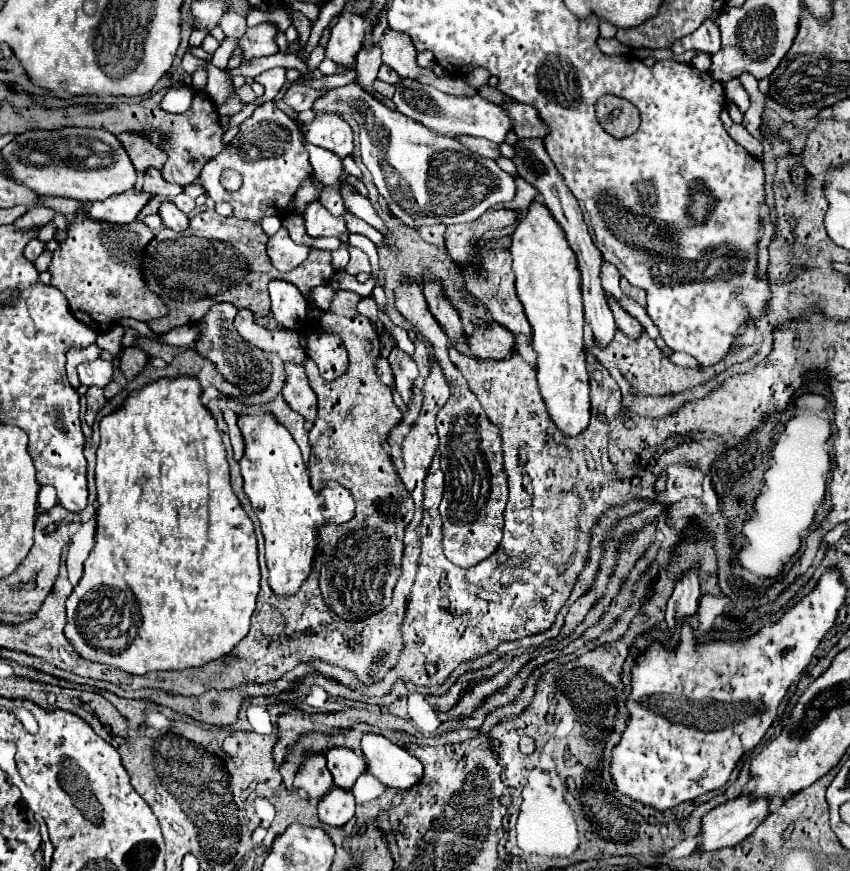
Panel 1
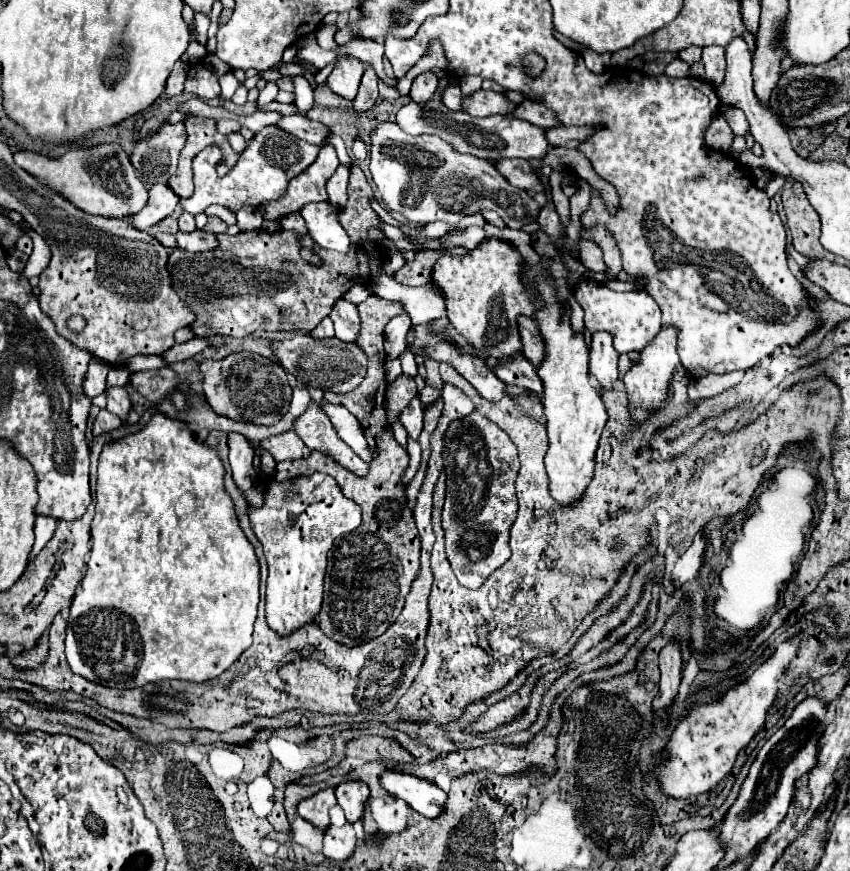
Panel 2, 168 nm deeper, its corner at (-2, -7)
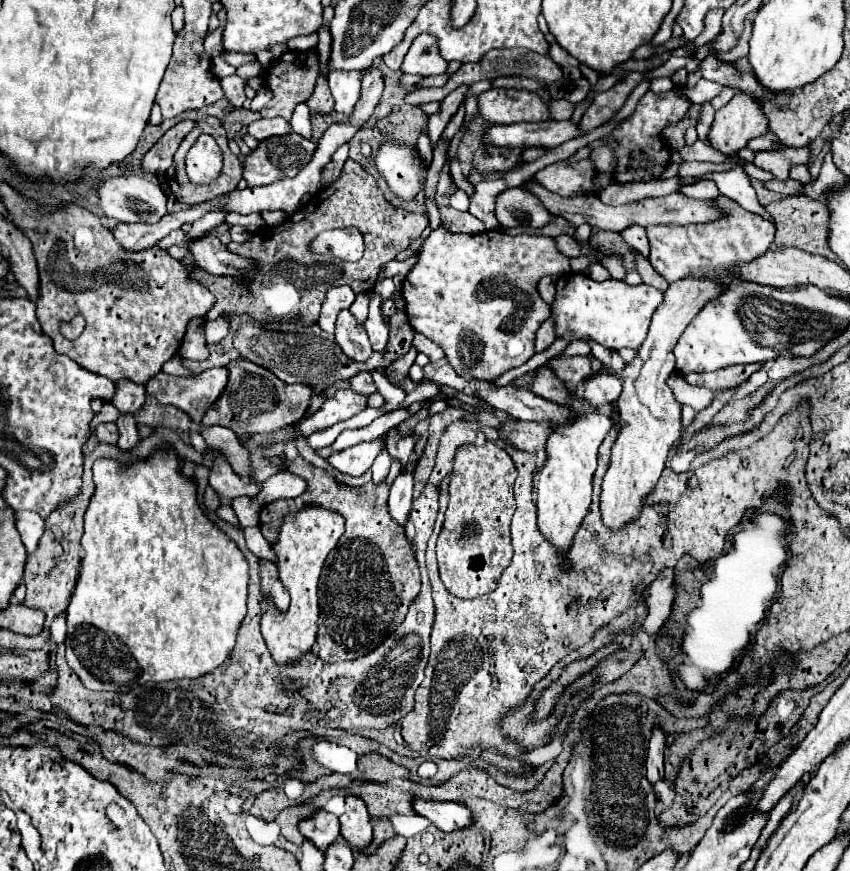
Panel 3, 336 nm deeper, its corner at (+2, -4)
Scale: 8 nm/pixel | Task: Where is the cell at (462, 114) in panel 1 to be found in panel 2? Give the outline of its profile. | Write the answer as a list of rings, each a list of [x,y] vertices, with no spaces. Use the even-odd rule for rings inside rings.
[[[442,78],[440,86],[434,94],[432,102],[426,104],[416,104],[416,102],[408,102],[406,106],[402,106],[402,110],[396,114],[396,124],[408,132],[408,134],[438,134],[442,140],[446,140],[454,150],[458,152],[466,152],[466,154],[474,154],[478,158],[544,158],[548,152],[548,140],[546,140],[546,130],[514,118],[514,116],[506,116],[506,118],[474,118],[466,112],[450,112],[442,102],[440,102],[440,92],[448,86],[448,80]]]

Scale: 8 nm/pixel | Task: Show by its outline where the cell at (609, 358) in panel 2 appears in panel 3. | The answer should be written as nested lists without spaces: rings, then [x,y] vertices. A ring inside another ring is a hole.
[[[604,369],[584,379],[584,399],[592,405],[608,405],[618,399],[622,391],[622,381],[618,373]]]

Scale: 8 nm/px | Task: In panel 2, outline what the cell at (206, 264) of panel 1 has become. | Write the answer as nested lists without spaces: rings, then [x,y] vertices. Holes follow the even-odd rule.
[[[352,164],[352,168],[350,168],[350,184],[348,184],[348,202],[346,202],[346,206],[338,212],[338,218],[340,218],[338,222],[340,222],[340,224],[344,226],[344,230],[348,232],[352,248],[350,248],[348,254],[336,254],[336,252],[324,250],[324,248],[316,250],[316,252],[322,256],[322,260],[324,260],[322,266],[310,266],[306,260],[300,258],[300,248],[302,248],[302,246],[306,246],[306,248],[312,246],[312,248],[314,248],[314,240],[312,240],[310,234],[298,234],[298,232],[294,232],[294,230],[292,230],[292,232],[276,230],[276,232],[272,232],[272,234],[270,234],[270,232],[264,232],[264,230],[252,230],[252,232],[240,232],[240,234],[236,234],[236,236],[218,234],[218,242],[220,242],[218,250],[212,250],[212,252],[206,252],[206,254],[190,254],[188,250],[182,250],[182,248],[172,250],[170,260],[168,260],[168,270],[170,270],[170,276],[172,276],[172,286],[174,286],[174,290],[178,292],[178,296],[182,298],[182,302],[188,304],[188,306],[194,310],[194,314],[196,314],[196,322],[194,322],[194,326],[192,326],[192,332],[194,332],[196,336],[216,336],[216,334],[218,334],[218,336],[232,336],[232,338],[244,338],[244,336],[252,334],[254,330],[264,330],[264,332],[304,330],[304,332],[312,332],[312,330],[322,322],[322,318],[326,318],[326,316],[330,314],[334,302],[336,302],[344,292],[348,292],[354,284],[370,284],[370,282],[372,282],[372,276],[370,276],[370,258],[368,258],[368,252],[366,252],[366,248],[364,248],[364,242],[372,242],[372,244],[374,244],[374,240],[368,238],[368,228],[378,228],[378,230],[382,230],[380,220],[378,220],[378,214],[376,214],[376,212],[372,210],[372,206],[370,206],[370,200],[372,200],[372,198],[374,198],[374,192],[372,192],[372,188],[370,188],[364,172],[360,170],[360,166]]]

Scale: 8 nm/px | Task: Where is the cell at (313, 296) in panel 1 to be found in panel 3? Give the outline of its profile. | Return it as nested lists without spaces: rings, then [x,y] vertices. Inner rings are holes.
[[[342,309],[336,319],[336,343],[354,361],[366,361],[372,353],[364,325],[348,309]]]

